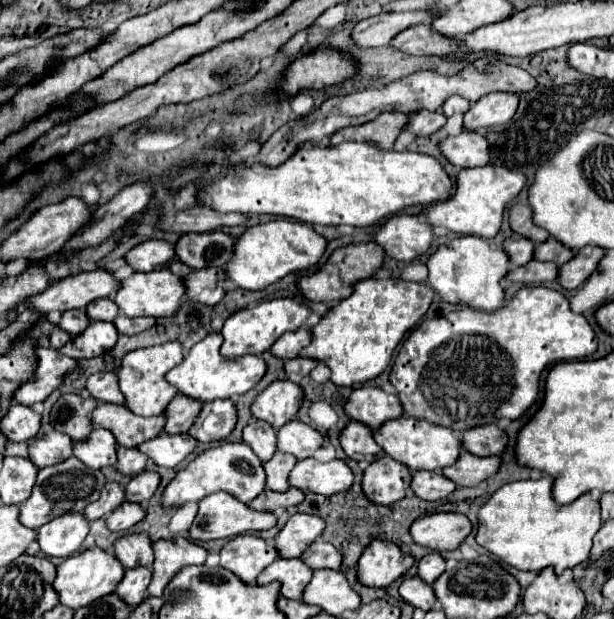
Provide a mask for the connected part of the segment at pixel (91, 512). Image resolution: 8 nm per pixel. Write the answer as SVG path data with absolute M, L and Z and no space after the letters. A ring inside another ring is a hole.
M107 483L101 491L101 497L95 503L89 503L85 507L85 519L95 521L101 517L107 517L115 507L119 507L125 501L125 493L117 483Z

